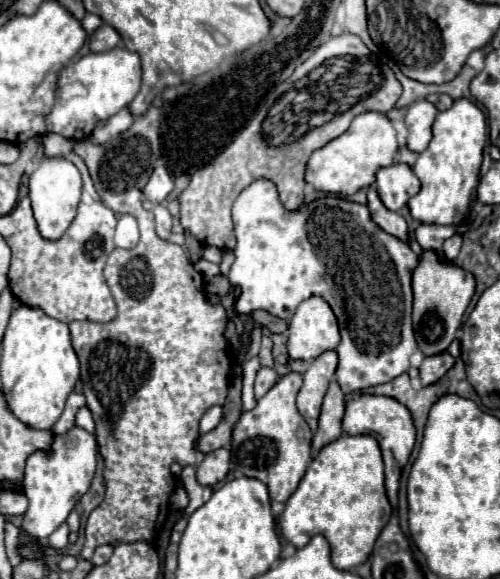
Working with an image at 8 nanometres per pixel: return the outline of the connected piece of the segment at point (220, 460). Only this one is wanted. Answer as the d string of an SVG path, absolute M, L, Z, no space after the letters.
M226 448L208 452L206 458L196 466L196 478L202 486L220 484L228 472L230 472L230 450Z

